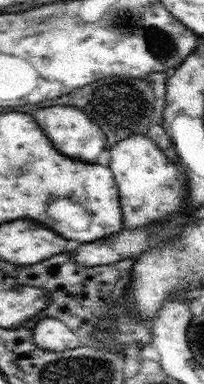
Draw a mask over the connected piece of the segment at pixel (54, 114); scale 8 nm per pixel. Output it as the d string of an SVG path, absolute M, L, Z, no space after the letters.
M49 106L41 108L35 112L35 122L45 130L45 134L53 140L57 150L65 154L67 158L83 162L95 163L99 155L109 146L107 146L107 136L105 132L79 108L73 106Z

